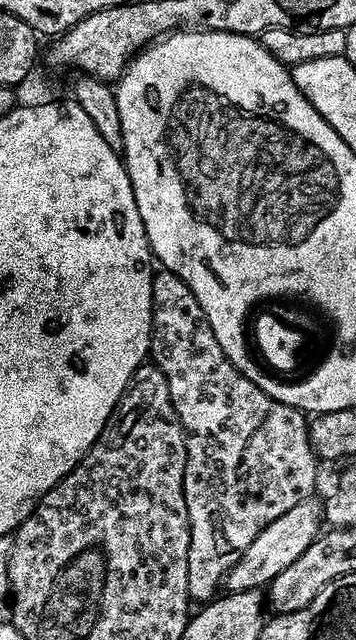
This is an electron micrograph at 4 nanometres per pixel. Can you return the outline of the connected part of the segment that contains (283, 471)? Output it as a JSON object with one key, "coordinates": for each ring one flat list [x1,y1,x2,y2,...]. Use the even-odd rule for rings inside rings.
{"coordinates":[[161,268,152,278,152,347,150,350,151,364,157,365,166,375,166,383,170,386,170,399,174,403,174,411,184,428,186,439,186,471,184,472,184,498,186,499,186,511,188,512,188,526,190,527,190,551,188,552,188,570,186,571,186,583,188,584,188,596,193,602,207,603,221,592,225,584,228,572,242,559,250,543,263,531,264,528,280,515,285,515,292,507,313,496,316,490,316,465,318,458,312,449,308,438,309,418,299,409,292,409,286,403,269,396,263,388,255,385,246,374,236,369,230,363,230,359,222,351,218,339,214,339,214,331,198,303,194,299,194,291,186,287,184,280,174,275,166,268]]}

